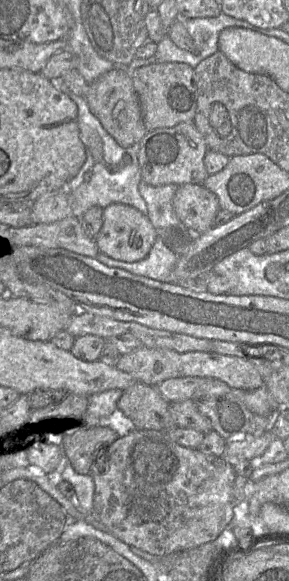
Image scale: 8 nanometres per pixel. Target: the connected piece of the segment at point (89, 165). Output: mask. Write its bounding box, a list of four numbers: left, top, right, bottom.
[51,80,147,217]

